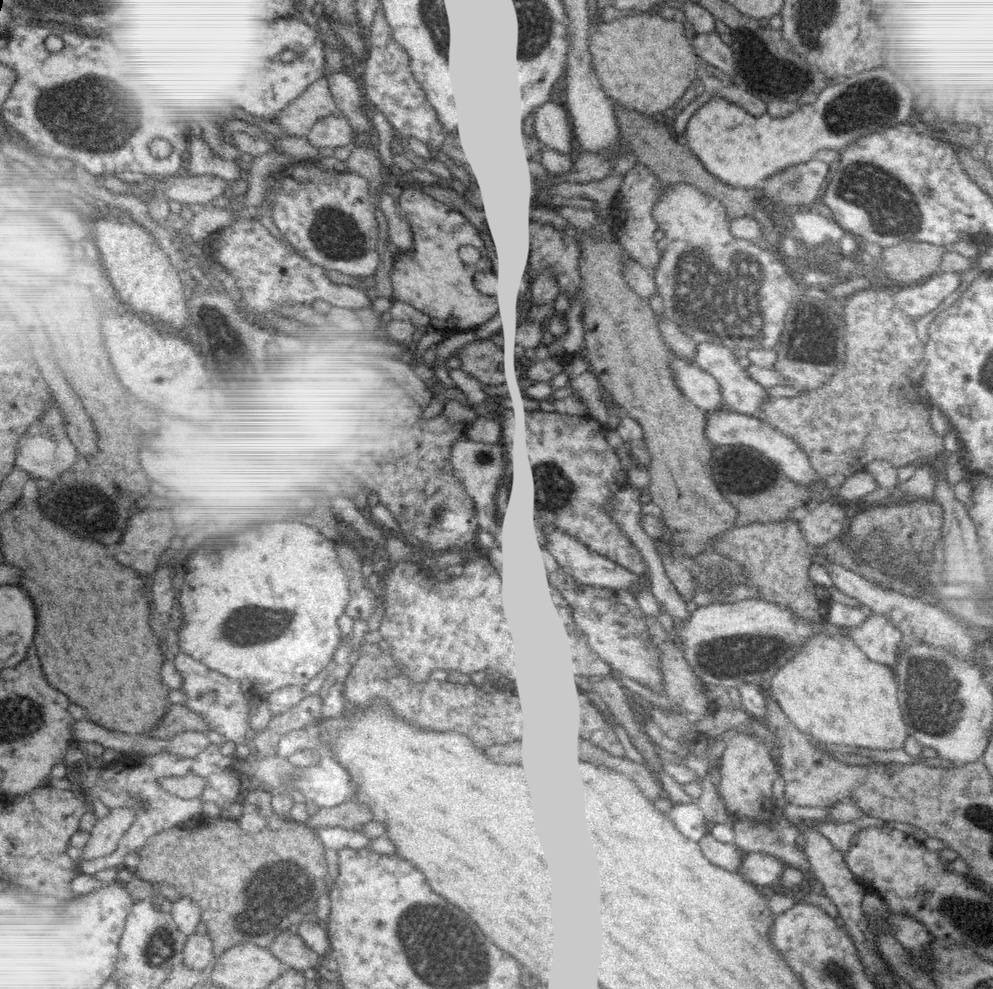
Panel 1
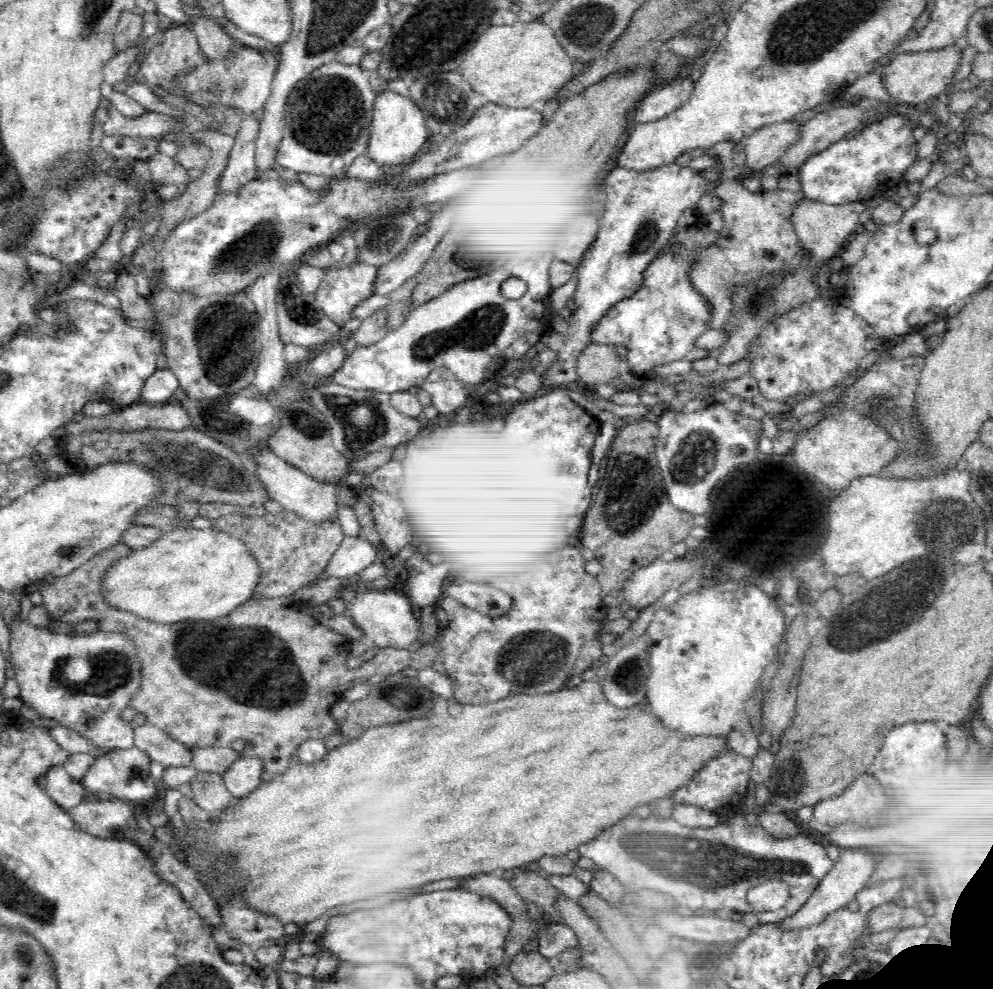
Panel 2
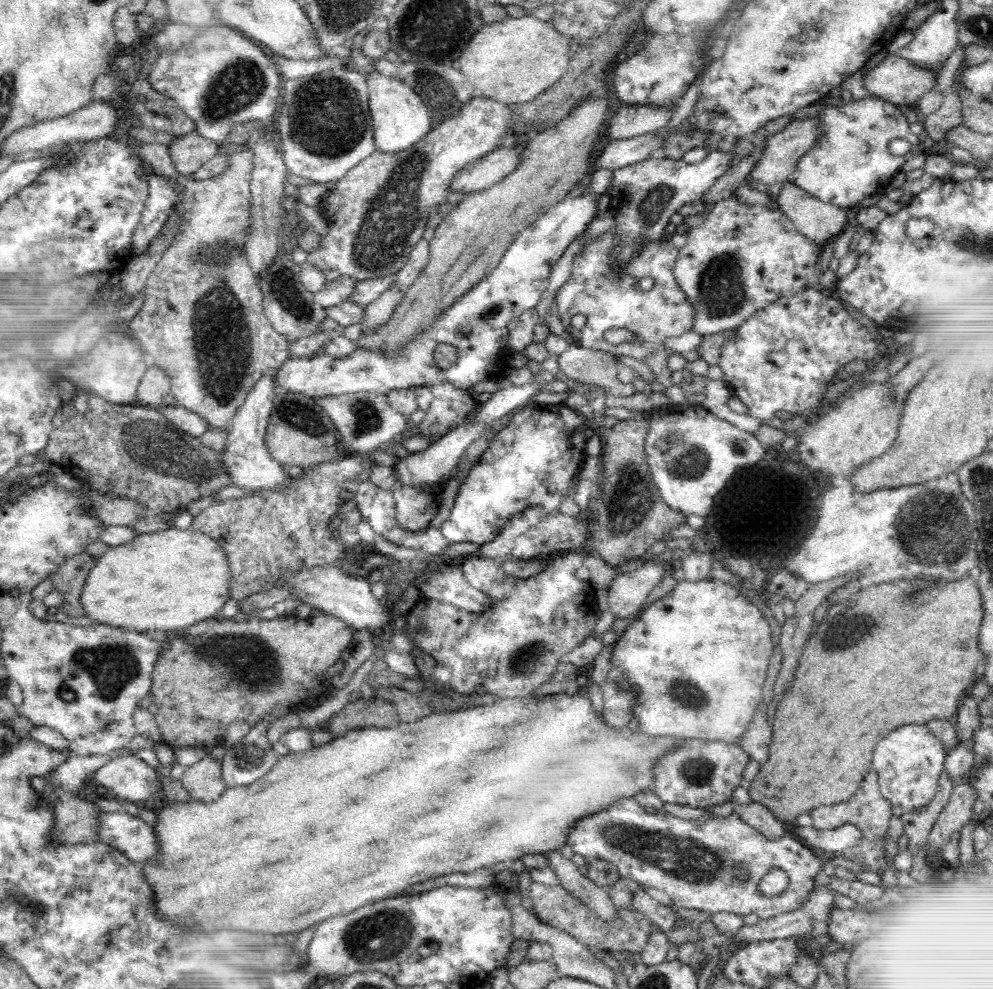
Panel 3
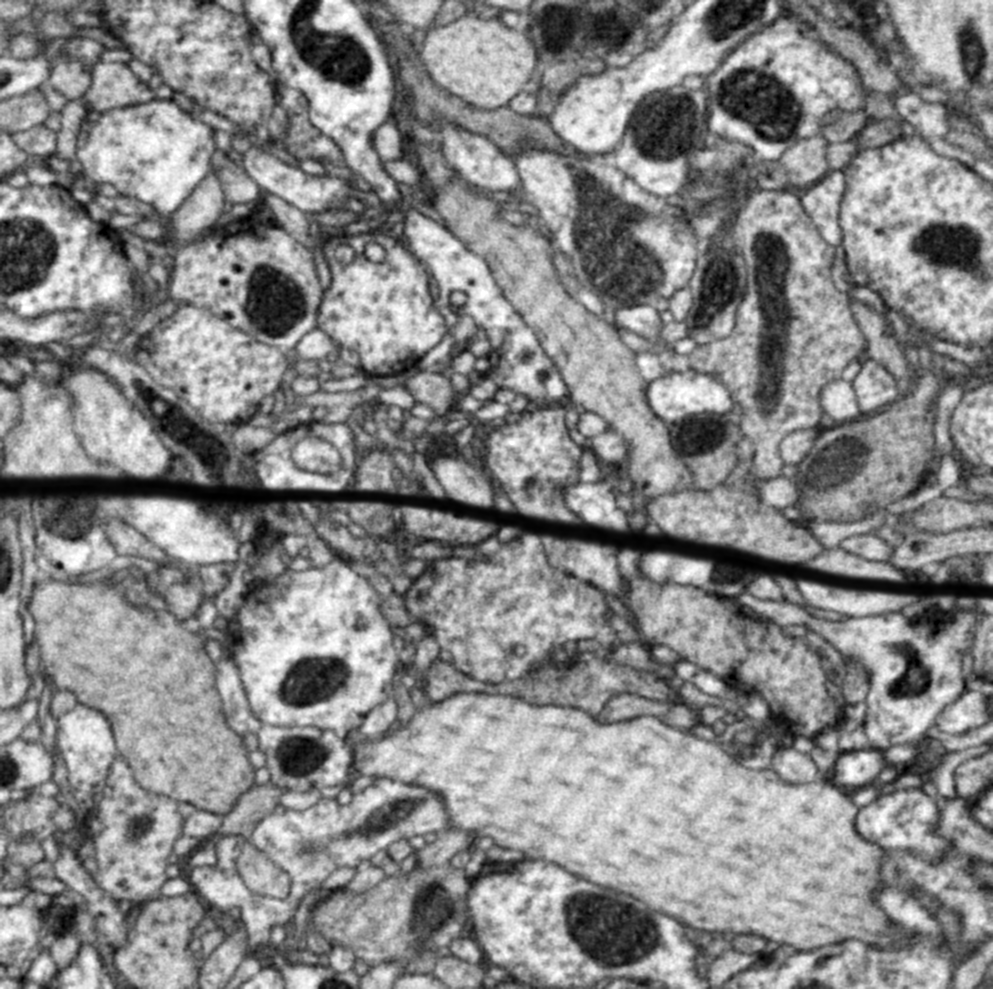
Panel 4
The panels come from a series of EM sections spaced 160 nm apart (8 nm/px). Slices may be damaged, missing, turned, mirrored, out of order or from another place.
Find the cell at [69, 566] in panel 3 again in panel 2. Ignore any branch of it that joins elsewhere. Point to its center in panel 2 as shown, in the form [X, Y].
[266, 673]

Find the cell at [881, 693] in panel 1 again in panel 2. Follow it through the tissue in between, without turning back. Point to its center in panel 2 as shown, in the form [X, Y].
[187, 573]

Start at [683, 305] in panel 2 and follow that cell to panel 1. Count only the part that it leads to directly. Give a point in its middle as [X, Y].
[436, 281]

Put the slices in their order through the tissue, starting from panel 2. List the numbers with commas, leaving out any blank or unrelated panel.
2, 3, 4, 1

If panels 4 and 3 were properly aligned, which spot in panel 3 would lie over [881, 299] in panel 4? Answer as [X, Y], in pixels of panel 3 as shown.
[110, 287]

